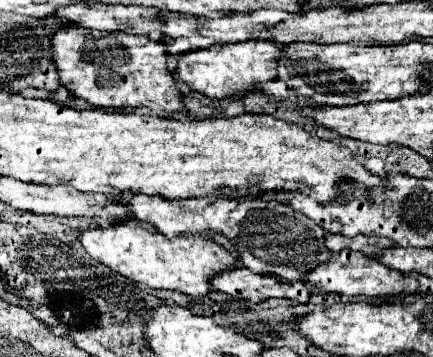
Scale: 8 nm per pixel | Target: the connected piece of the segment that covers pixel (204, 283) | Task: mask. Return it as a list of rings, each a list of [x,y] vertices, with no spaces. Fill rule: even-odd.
[[[128,219],[108,229],[96,227],[78,231],[76,237],[90,257],[104,263],[112,271],[152,289],[176,289],[190,297],[206,295],[212,289],[210,277],[234,267],[234,257],[224,247],[216,245],[208,235],[176,235],[168,239],[152,225],[142,225],[138,219]]]

